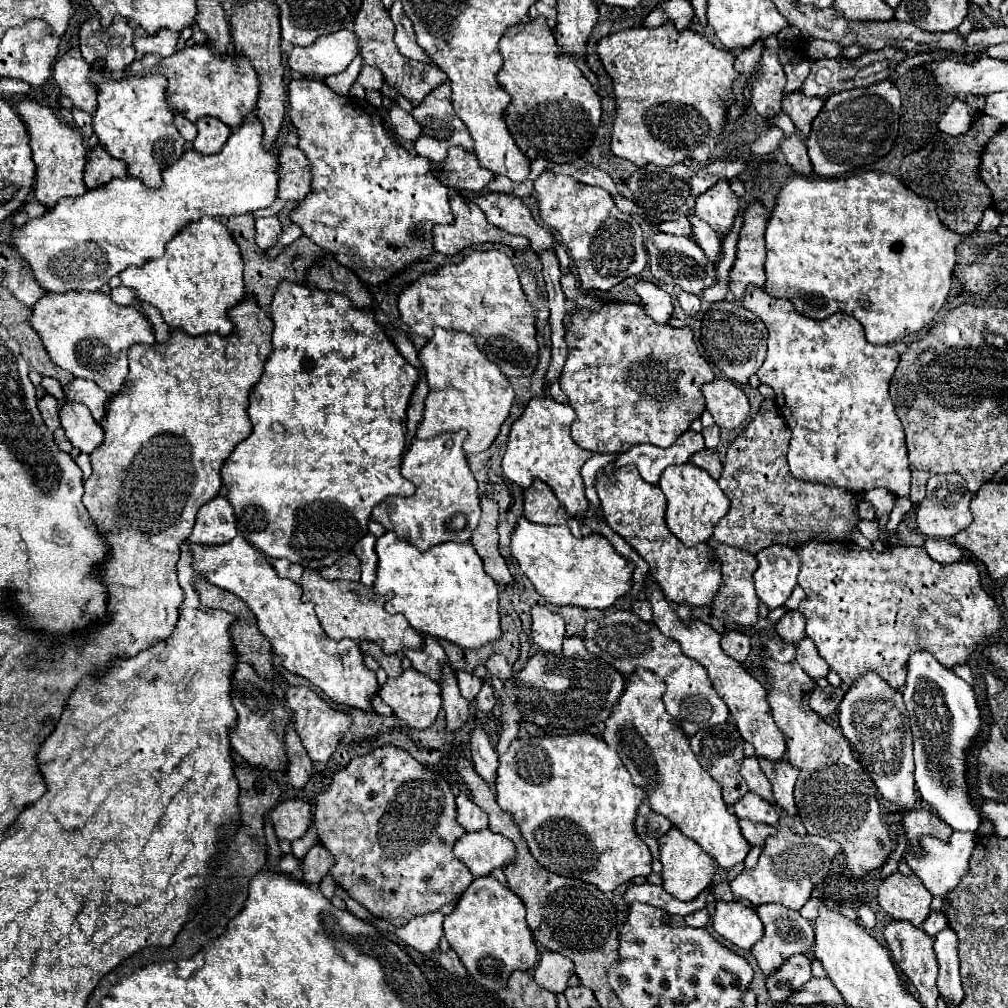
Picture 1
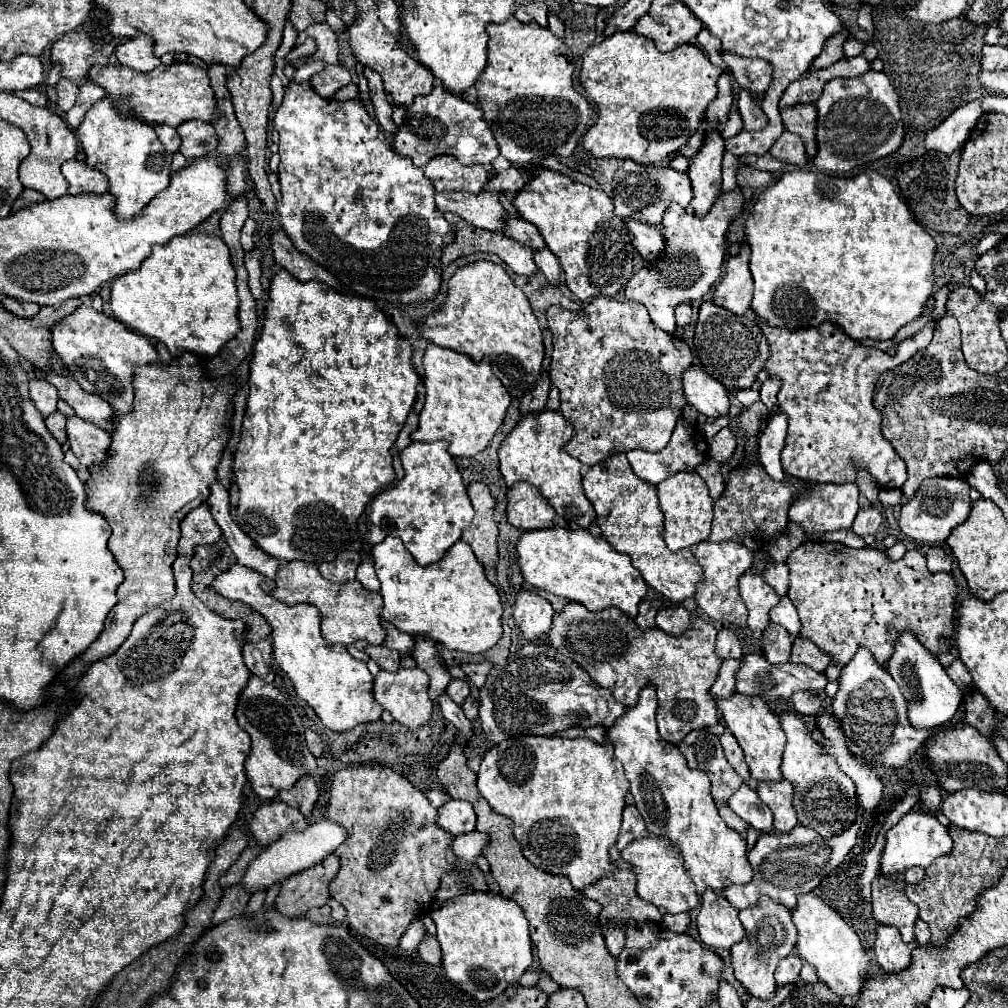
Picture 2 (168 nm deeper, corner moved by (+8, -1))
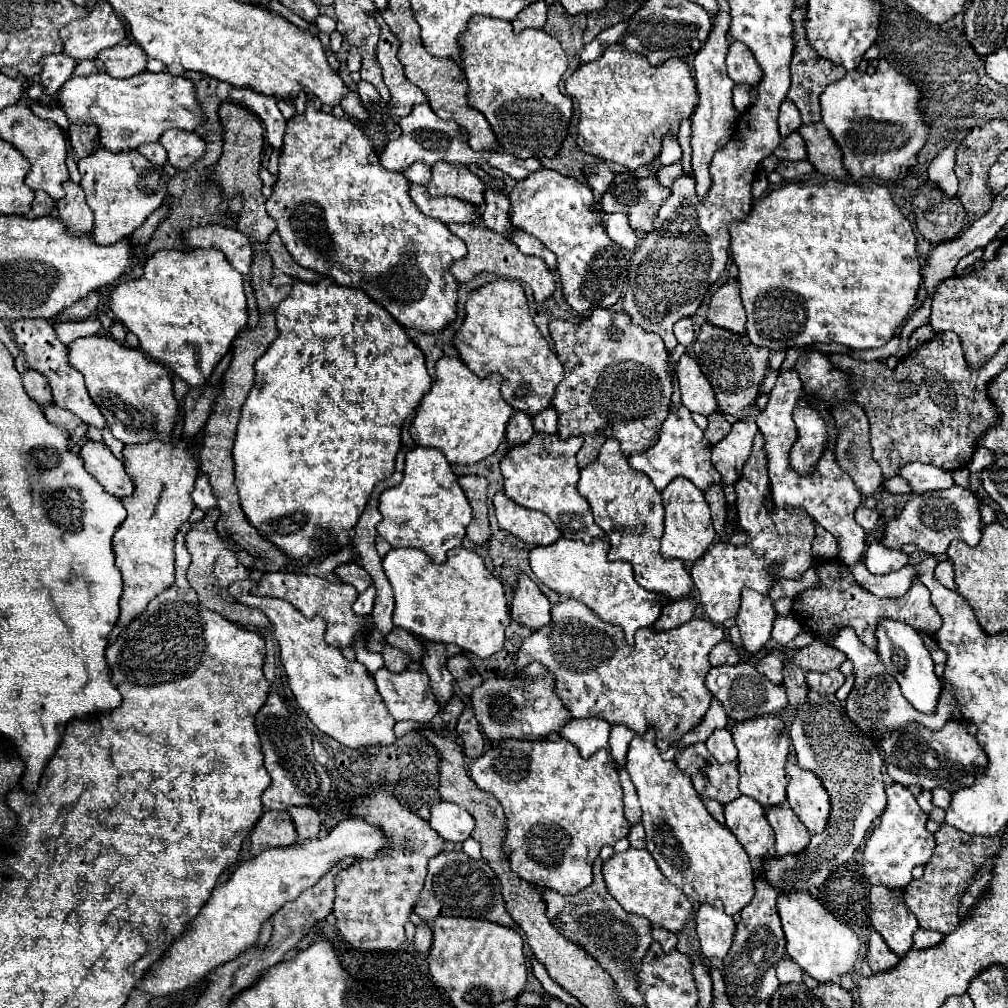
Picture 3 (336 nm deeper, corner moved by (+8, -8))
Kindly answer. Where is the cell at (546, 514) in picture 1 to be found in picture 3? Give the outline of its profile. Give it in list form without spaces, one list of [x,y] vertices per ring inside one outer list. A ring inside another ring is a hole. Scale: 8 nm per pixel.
[[[498,491],[494,495],[494,511],[498,525],[520,541],[534,545],[550,545],[560,537],[560,531],[554,527],[550,517],[514,503],[506,497],[504,491]]]

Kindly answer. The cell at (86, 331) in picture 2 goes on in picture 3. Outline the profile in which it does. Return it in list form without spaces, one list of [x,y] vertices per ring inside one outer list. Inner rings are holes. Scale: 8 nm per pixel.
[[[100,335],[82,337],[70,343],[68,361],[84,375],[86,389],[90,397],[100,403],[100,411],[116,439],[124,445],[148,443],[152,439],[152,431],[156,431],[160,441],[170,439],[180,409],[174,399],[170,373],[164,365],[154,363],[138,349],[132,351],[122,343]]]

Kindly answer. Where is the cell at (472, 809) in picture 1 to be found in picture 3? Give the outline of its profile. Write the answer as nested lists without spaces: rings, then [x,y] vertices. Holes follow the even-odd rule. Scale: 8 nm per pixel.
[[[440,801],[430,809],[428,823],[444,841],[450,843],[466,841],[474,829],[472,815],[464,807],[446,801]]]

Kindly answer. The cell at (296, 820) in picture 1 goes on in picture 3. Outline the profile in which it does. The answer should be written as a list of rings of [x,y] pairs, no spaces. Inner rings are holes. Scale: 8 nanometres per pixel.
[[[266,811],[250,835],[252,855],[270,847],[286,847],[296,841],[296,829],[286,811]]]

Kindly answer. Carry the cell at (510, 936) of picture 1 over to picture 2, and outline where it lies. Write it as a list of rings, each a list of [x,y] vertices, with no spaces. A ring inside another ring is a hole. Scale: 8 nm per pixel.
[[[466,892],[450,902],[444,902],[442,908],[430,912],[436,928],[438,928],[438,942],[442,946],[442,966],[452,982],[462,986],[470,996],[478,1000],[492,1000],[502,994],[510,984],[518,984],[524,970],[532,964],[530,954],[530,934],[528,934],[528,920],[524,918],[522,908],[514,902],[504,898],[496,892]]]

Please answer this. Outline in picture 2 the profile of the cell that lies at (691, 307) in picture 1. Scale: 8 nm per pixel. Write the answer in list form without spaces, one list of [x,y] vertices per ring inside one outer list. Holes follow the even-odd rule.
[[[684,302],[684,304],[678,306],[678,310],[676,310],[676,324],[678,324],[678,326],[690,324],[690,316],[692,316],[692,308],[690,308],[688,302]]]

